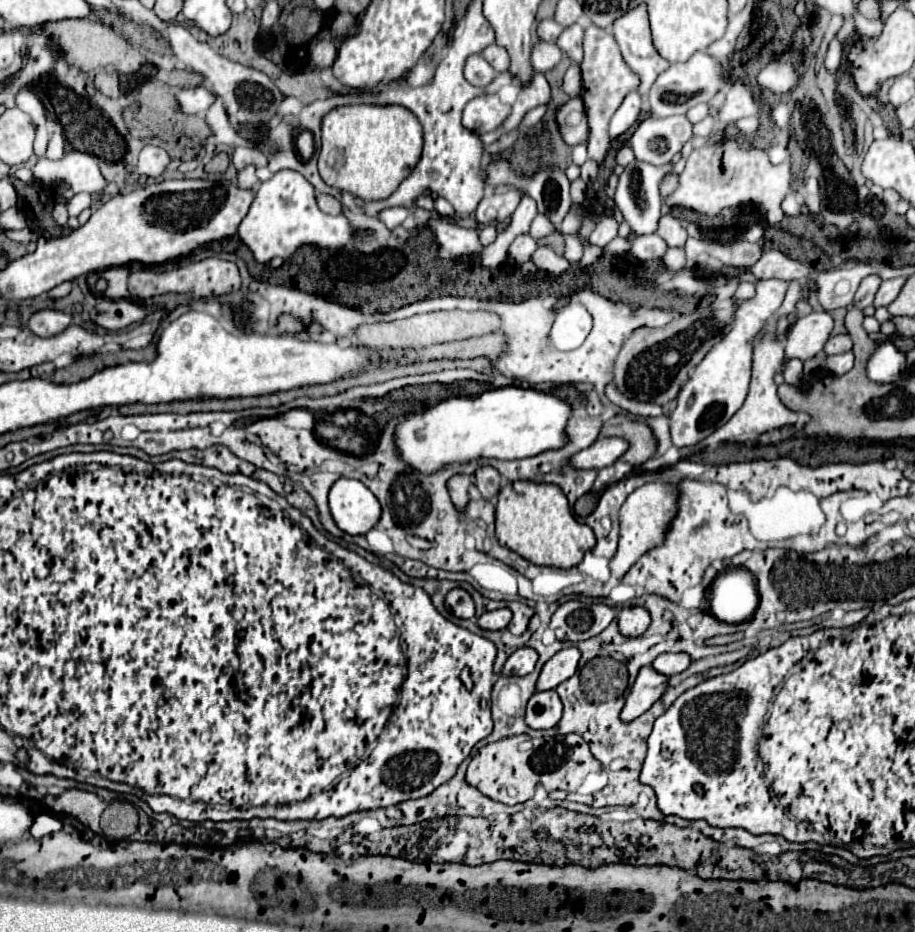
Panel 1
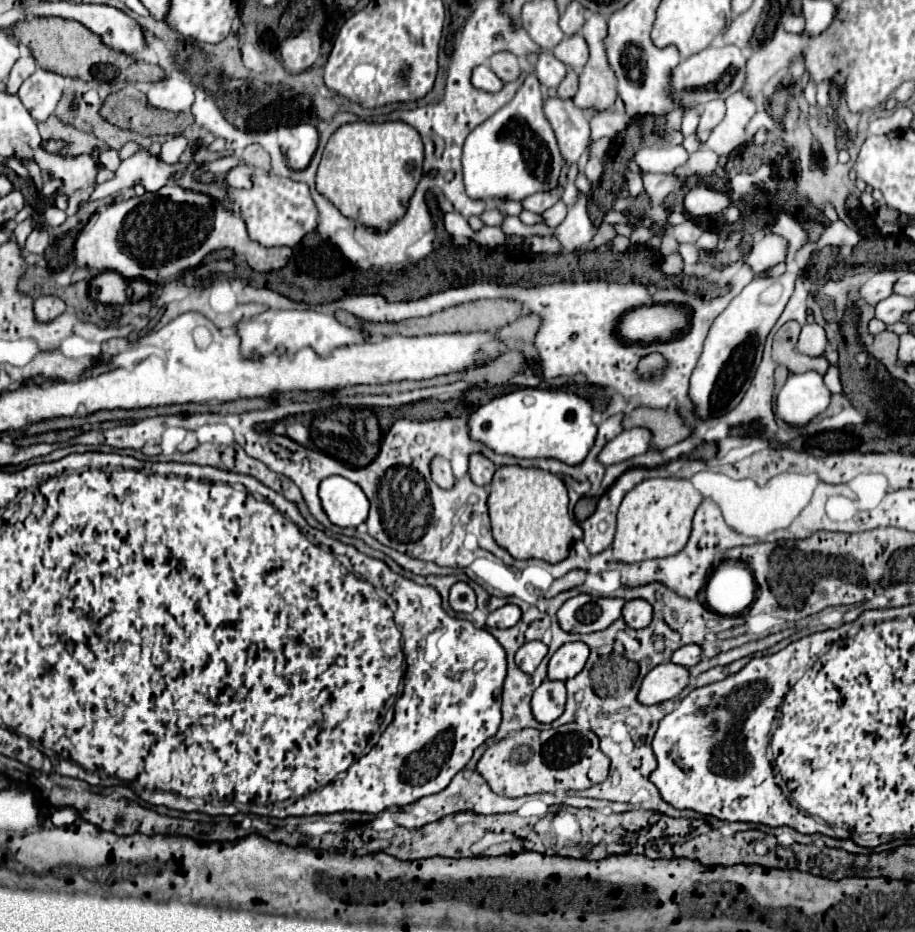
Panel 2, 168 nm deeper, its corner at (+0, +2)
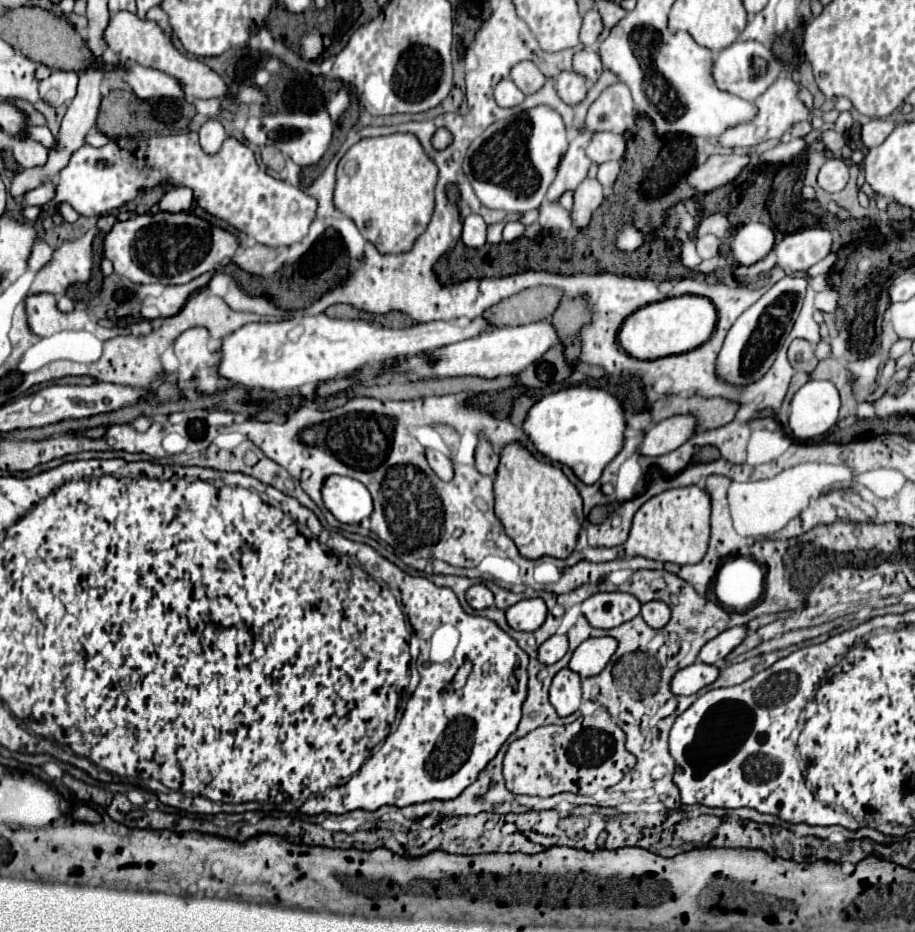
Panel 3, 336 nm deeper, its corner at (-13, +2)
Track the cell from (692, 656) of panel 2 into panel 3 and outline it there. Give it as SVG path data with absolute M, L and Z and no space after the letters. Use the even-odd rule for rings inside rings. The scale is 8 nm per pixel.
M735 626L735 628L729 628L725 632L721 632L719 636L715 636L713 640L709 640L701 648L699 660L705 662L705 664L715 664L717 660L723 660L733 648L737 648L745 640L747 632L749 632L747 626Z

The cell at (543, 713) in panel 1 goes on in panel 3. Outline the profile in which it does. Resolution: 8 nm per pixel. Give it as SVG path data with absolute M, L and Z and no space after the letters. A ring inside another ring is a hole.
M563 668L555 674L551 690L551 704L559 712L559 716L573 714L581 704L581 678L569 668Z

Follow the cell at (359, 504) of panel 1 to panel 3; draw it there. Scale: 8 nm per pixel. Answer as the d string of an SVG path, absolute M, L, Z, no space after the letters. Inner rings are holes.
M331 474L325 478L321 488L325 508L343 524L359 524L373 512L371 494L367 488L353 478Z

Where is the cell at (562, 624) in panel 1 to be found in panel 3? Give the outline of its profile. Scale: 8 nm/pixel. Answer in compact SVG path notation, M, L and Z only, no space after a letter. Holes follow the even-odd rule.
M599 592L587 598L581 604L581 610L591 626L607 630L635 618L641 610L641 604L627 592Z

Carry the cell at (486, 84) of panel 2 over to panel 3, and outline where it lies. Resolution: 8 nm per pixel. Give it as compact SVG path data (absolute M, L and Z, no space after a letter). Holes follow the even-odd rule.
M501 80L495 88L495 100L501 108L513 108L525 100L525 94L511 80Z

